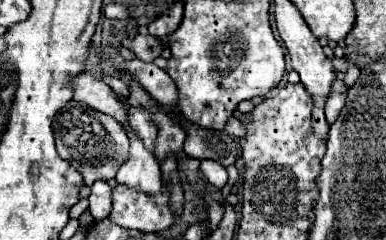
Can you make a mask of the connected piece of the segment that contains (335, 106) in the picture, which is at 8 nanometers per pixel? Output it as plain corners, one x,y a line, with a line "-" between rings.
332,92
328,96
328,102
326,102
326,120
328,124
334,124
340,110
344,108
344,102
346,102
346,94
338,94
338,92

